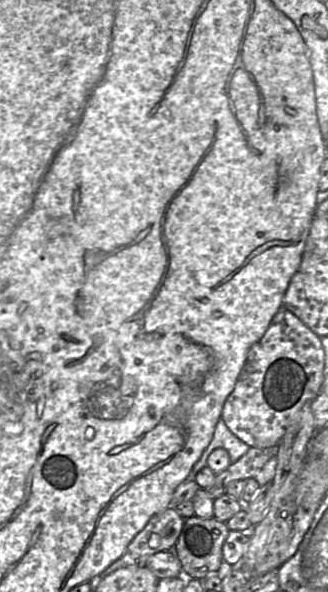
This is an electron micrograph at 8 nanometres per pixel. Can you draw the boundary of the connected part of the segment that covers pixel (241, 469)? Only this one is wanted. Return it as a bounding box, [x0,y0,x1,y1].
[204,446,278,500]

